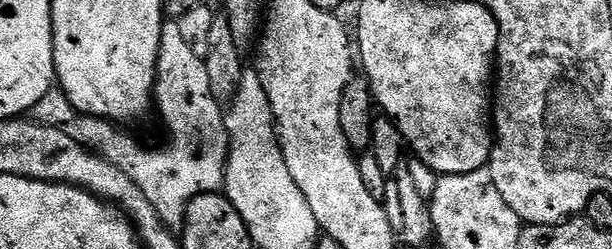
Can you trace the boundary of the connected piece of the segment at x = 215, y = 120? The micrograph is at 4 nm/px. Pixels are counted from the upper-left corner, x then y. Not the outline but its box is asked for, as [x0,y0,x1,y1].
[30,19,228,231]

